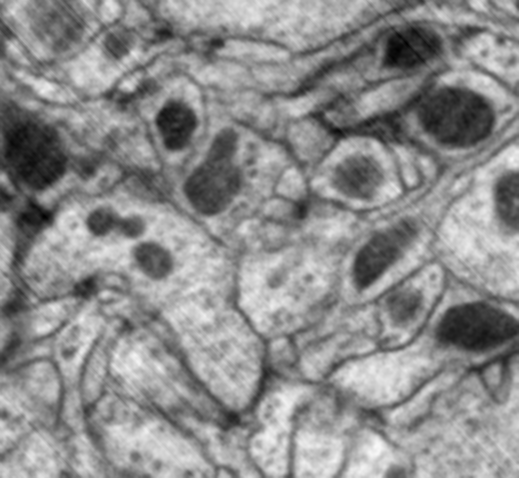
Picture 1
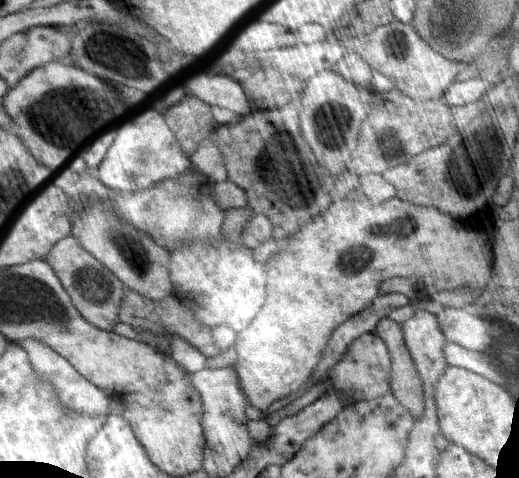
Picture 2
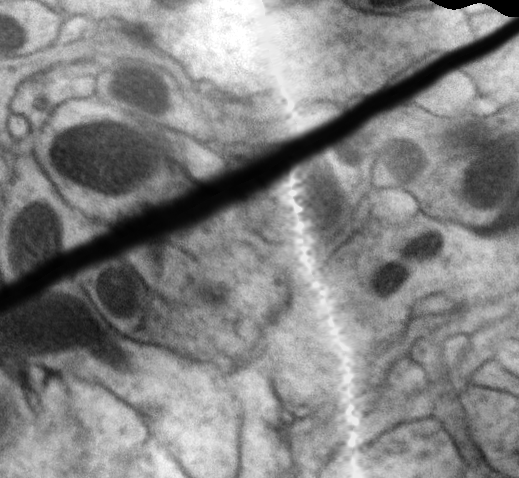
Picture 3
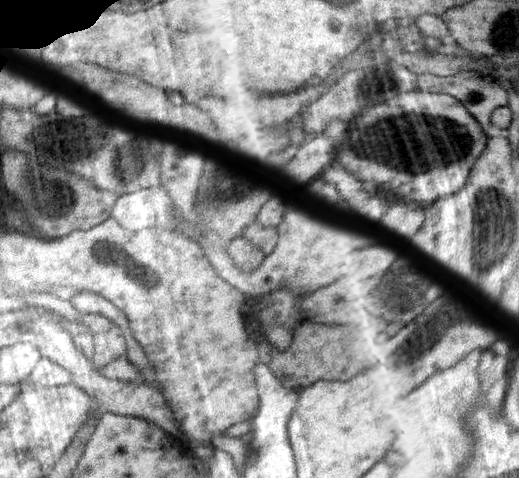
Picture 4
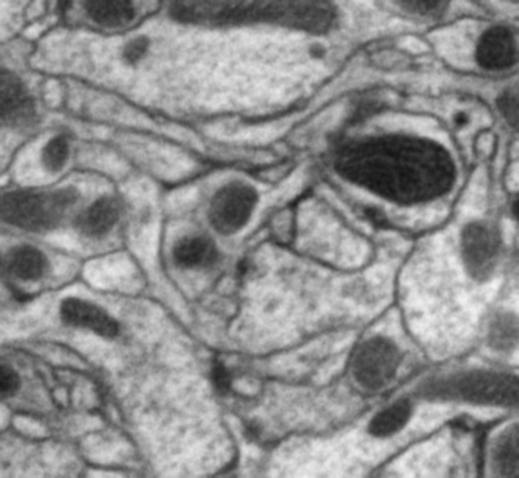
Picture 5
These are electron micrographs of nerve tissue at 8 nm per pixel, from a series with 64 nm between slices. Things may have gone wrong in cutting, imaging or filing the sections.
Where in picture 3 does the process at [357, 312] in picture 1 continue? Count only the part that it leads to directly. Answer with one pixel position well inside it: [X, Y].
[196, 330]

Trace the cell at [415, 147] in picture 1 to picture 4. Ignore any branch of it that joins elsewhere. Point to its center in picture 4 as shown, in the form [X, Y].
[373, 207]

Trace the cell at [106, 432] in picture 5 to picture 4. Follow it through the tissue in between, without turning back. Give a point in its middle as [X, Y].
[37, 325]

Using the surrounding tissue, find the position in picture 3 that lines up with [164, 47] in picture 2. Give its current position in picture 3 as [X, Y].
[181, 75]

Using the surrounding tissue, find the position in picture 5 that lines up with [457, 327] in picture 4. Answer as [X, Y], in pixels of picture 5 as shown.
[426, 403]

